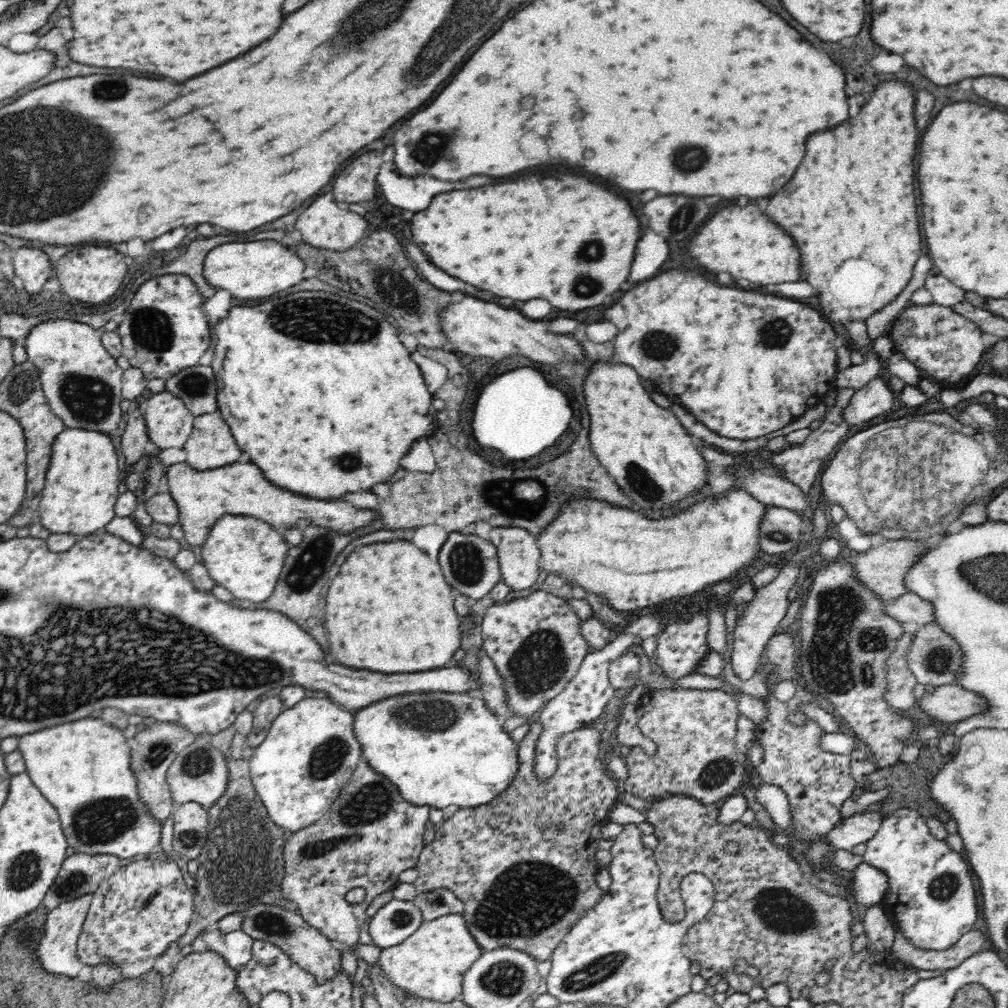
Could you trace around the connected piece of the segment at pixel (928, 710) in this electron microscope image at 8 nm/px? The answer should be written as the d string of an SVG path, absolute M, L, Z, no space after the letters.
M956 684L934 686L932 691L924 692L914 699L918 703L918 708L929 718L936 718L945 723L956 723L962 718L986 710L984 697Z

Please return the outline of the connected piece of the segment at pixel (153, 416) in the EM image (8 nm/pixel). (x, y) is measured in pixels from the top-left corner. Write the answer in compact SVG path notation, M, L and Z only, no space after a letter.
M166 391L154 394L143 409L150 442L160 450L183 448L192 433L195 416L180 398Z

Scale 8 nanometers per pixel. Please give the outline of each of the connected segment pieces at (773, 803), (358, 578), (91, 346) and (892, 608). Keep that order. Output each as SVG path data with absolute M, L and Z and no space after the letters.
M763 783L755 793L760 804L766 808L777 825L780 833L789 833L791 830L791 810L786 793L774 784Z
M378 539L353 547L338 568L338 576L332 578L328 586L326 616L322 620L326 622L330 652L337 664L340 662L350 669L366 668L384 674L424 672L444 666L452 660L456 650L464 647L459 615L454 611L454 599L450 596L452 587L446 582L437 559L411 540Z
M52 318L32 326L22 340L27 360L36 369L50 410L65 427L96 430L110 435L122 420L123 369L104 350L102 330L88 324Z
M910 592L900 594L894 600L883 601L882 610L899 623L915 622L920 625L932 622L930 603Z

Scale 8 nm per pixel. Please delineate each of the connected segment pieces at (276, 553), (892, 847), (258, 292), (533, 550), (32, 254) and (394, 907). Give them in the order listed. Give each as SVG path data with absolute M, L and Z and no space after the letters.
M224 514L210 526L206 540L200 544L200 563L214 584L229 590L234 598L258 603L274 590L286 552L288 543L273 525L246 515Z
M899 808L887 815L868 839L863 862L880 870L888 878L888 891L882 898L882 906L891 918L893 928L916 949L945 951L958 939L974 929L978 920L978 900L974 890L971 869L963 854L950 850L945 840L935 839L928 830L926 819L916 809Z
M258 240L216 246L205 258L203 273L214 288L230 292L241 302L256 302L302 282L305 267L303 259L292 253L290 247L274 240Z
M493 527L488 541L496 547L500 578L512 590L524 590L538 582L540 547L533 533L516 527Z
M20 246L12 251L12 257L13 270L16 276L22 278L24 289L35 294L42 291L42 286L51 277L53 268L48 255L36 247Z
M392 898L372 916L368 931L374 945L390 948L414 934L422 922L422 912L414 902Z

